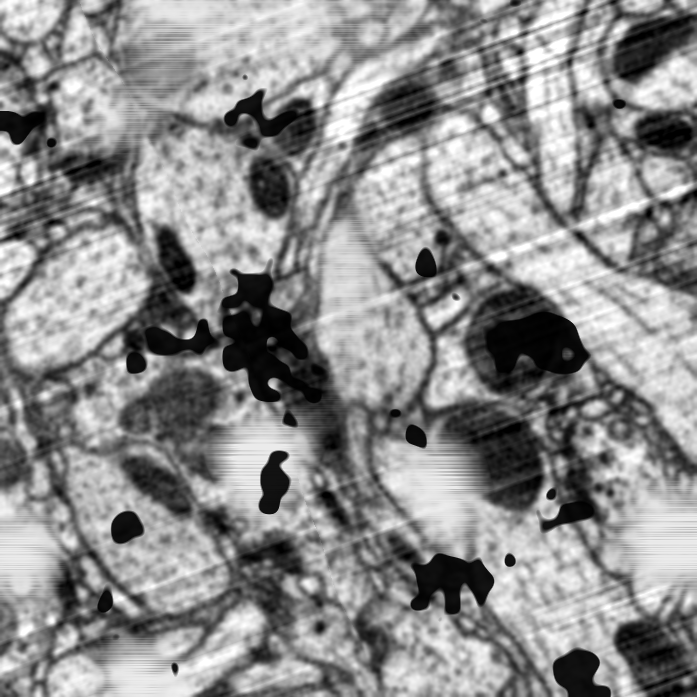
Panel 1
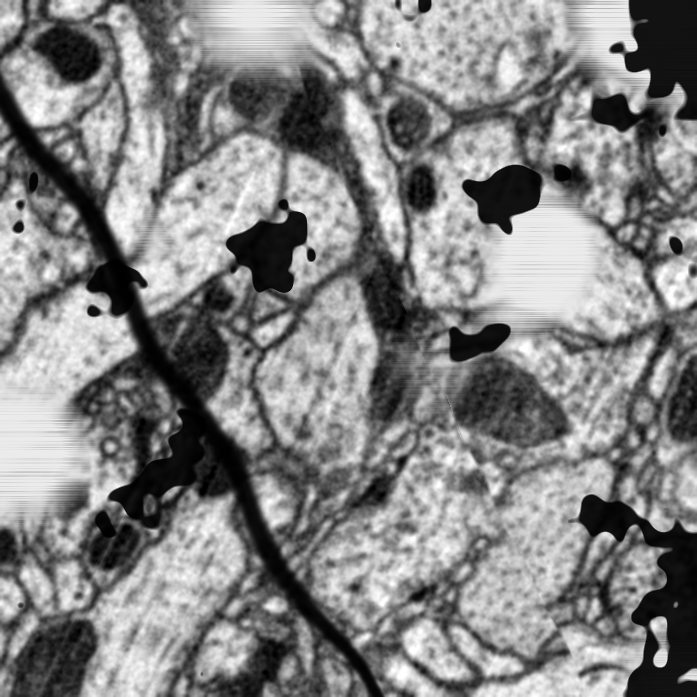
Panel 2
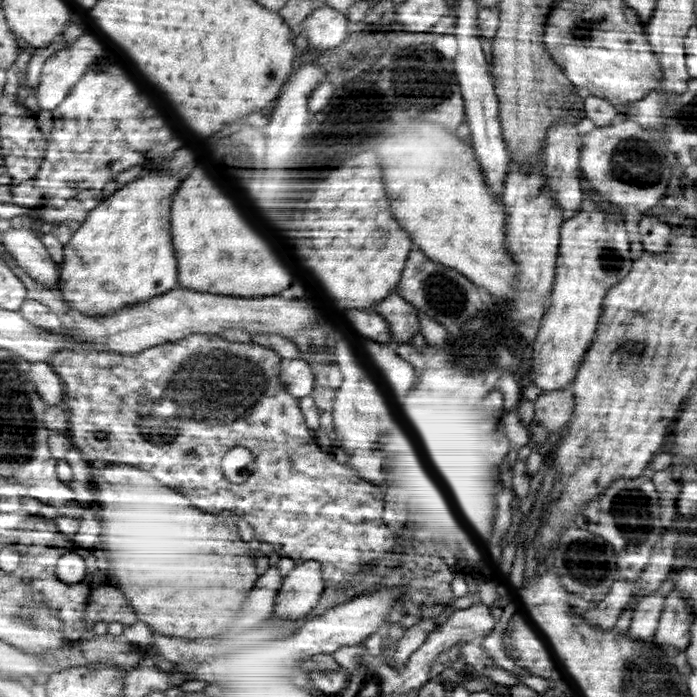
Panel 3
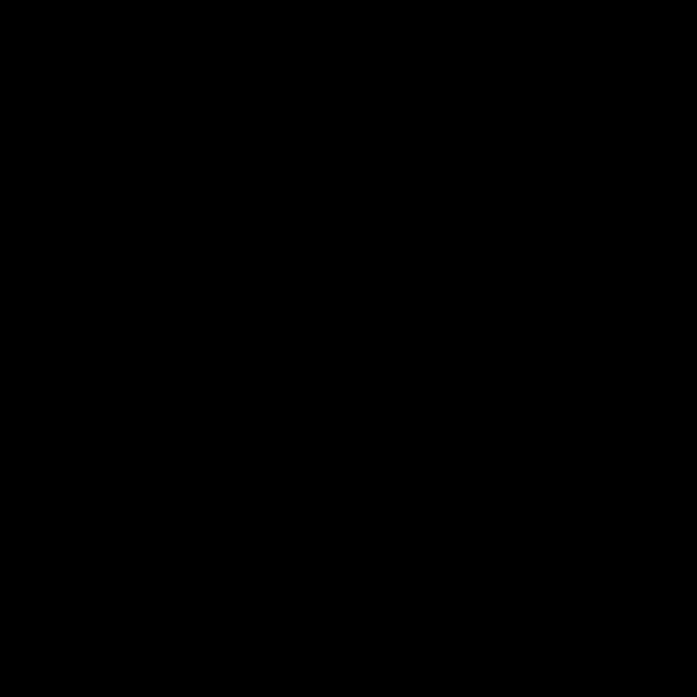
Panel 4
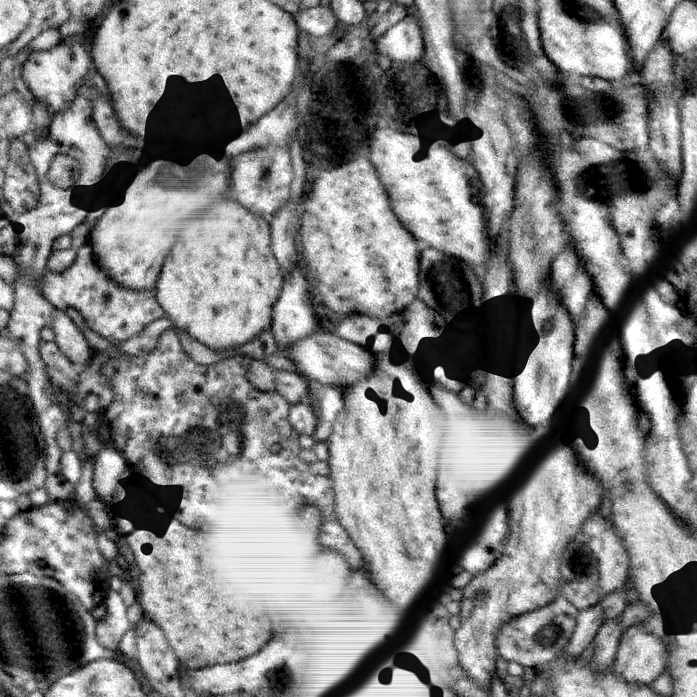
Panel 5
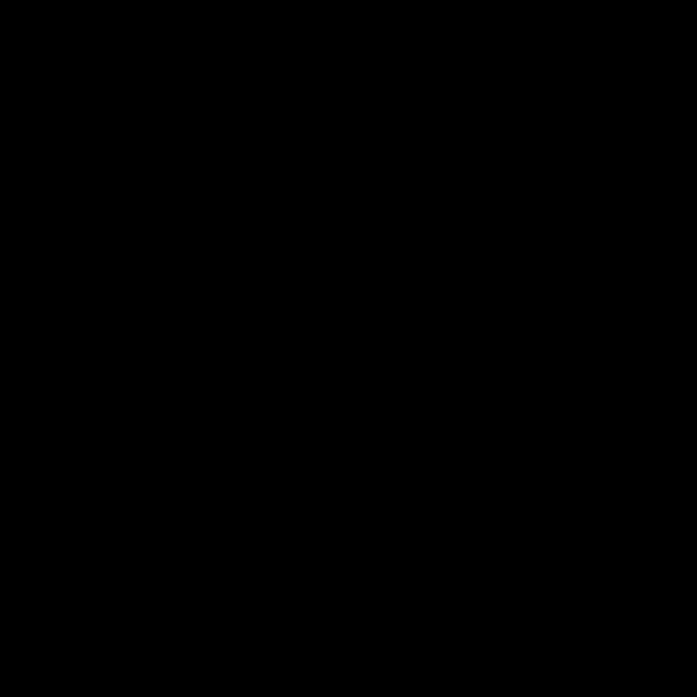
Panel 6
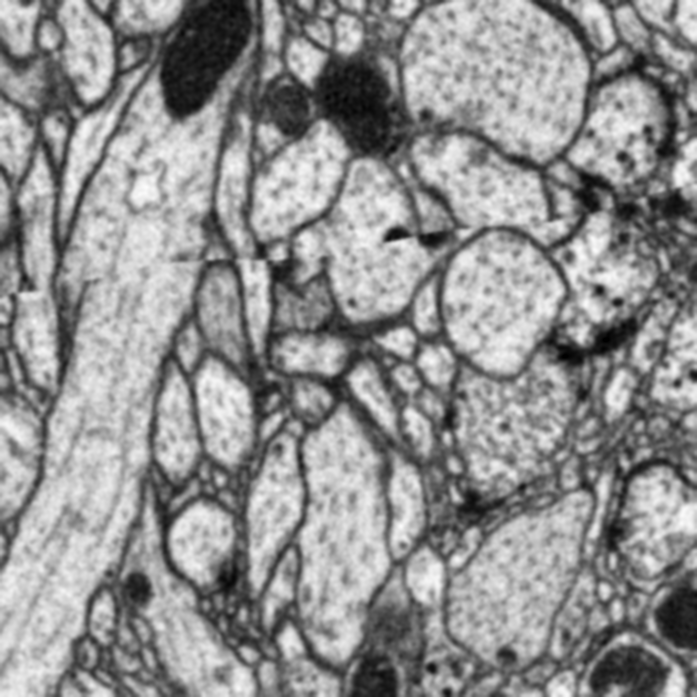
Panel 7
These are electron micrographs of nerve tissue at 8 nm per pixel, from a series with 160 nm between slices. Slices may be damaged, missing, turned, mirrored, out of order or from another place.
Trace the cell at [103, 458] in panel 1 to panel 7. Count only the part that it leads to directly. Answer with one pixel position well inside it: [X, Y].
[502, 606]

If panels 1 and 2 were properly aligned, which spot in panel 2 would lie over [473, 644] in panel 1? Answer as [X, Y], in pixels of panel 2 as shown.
[255, 631]

